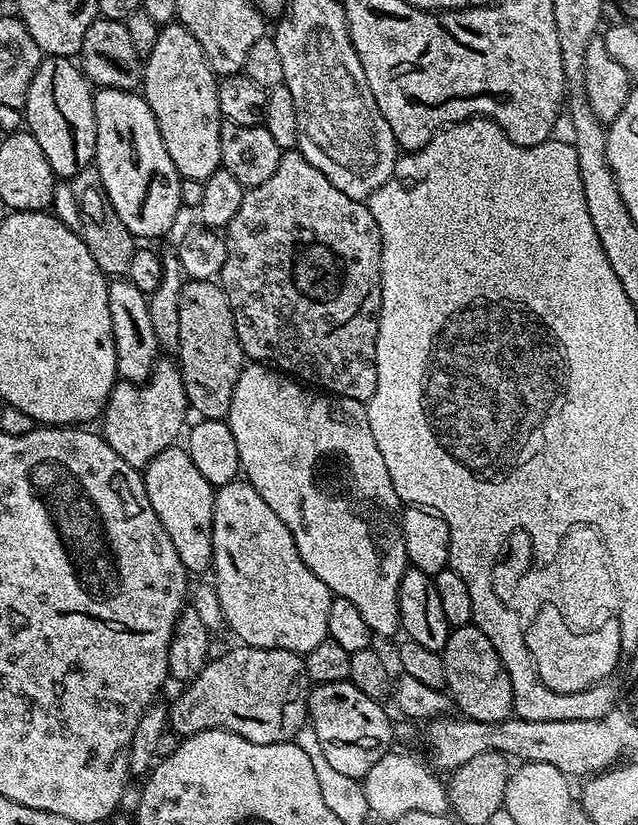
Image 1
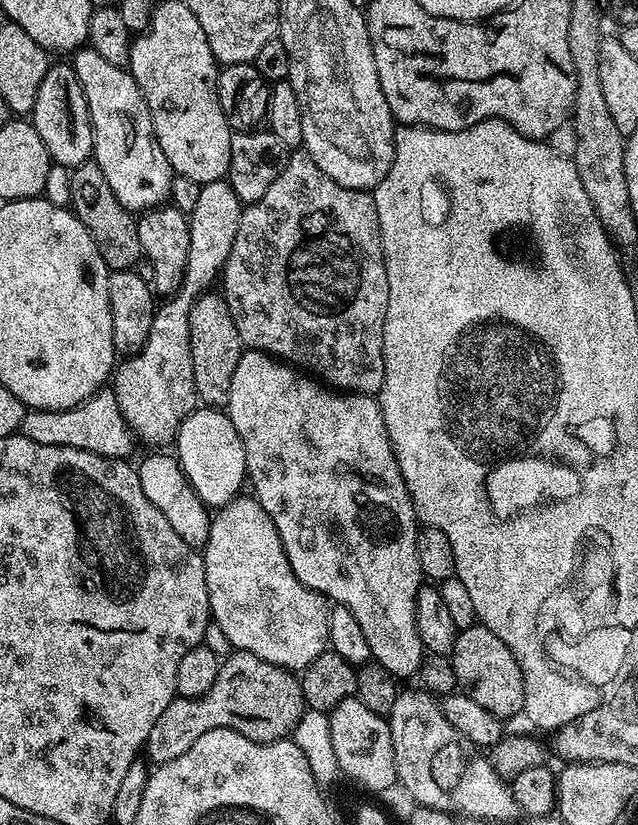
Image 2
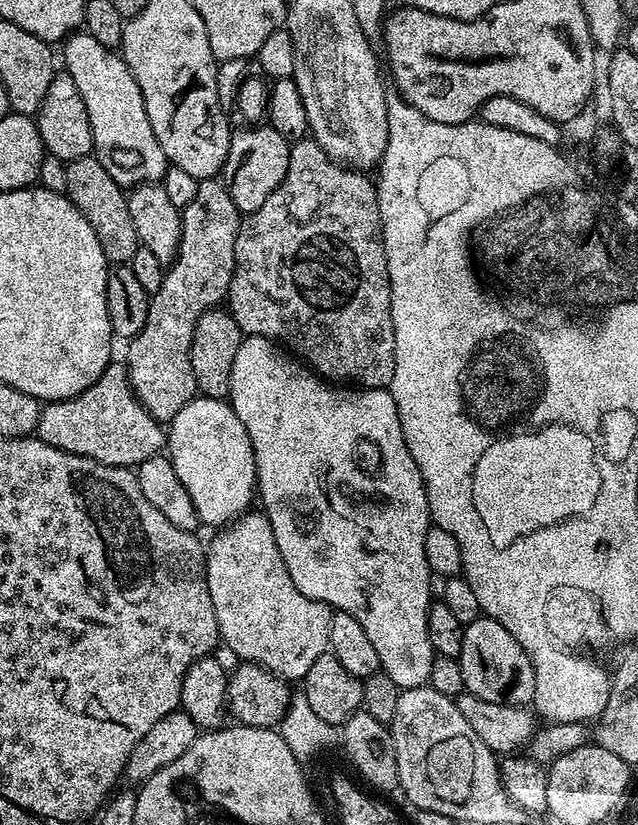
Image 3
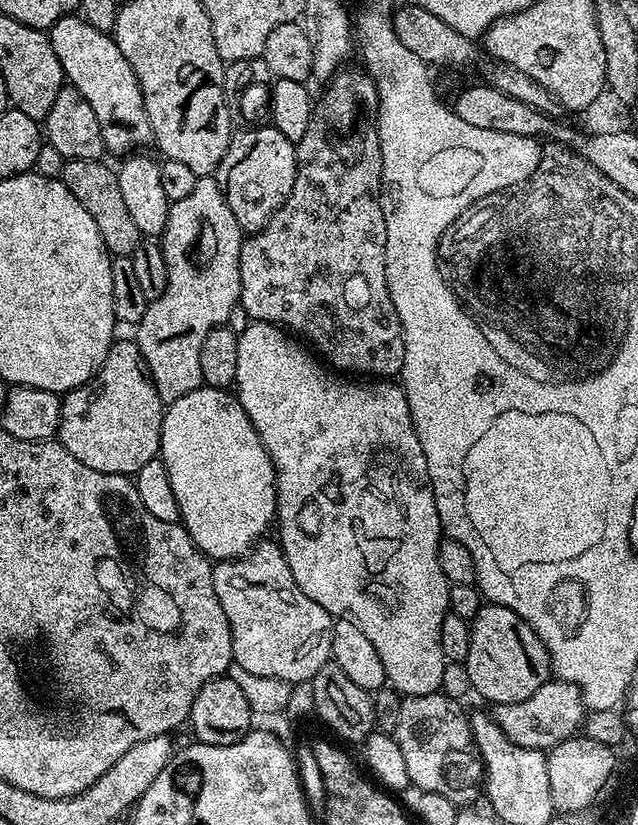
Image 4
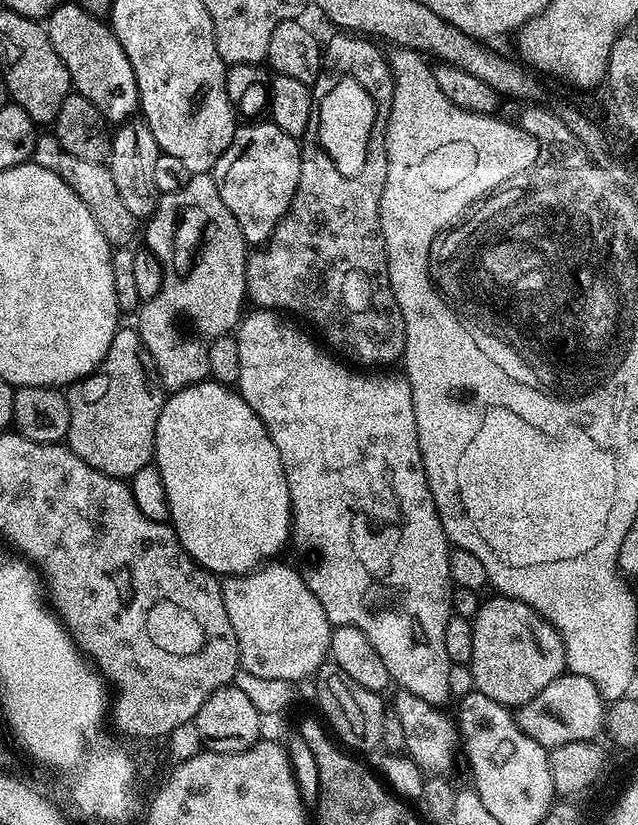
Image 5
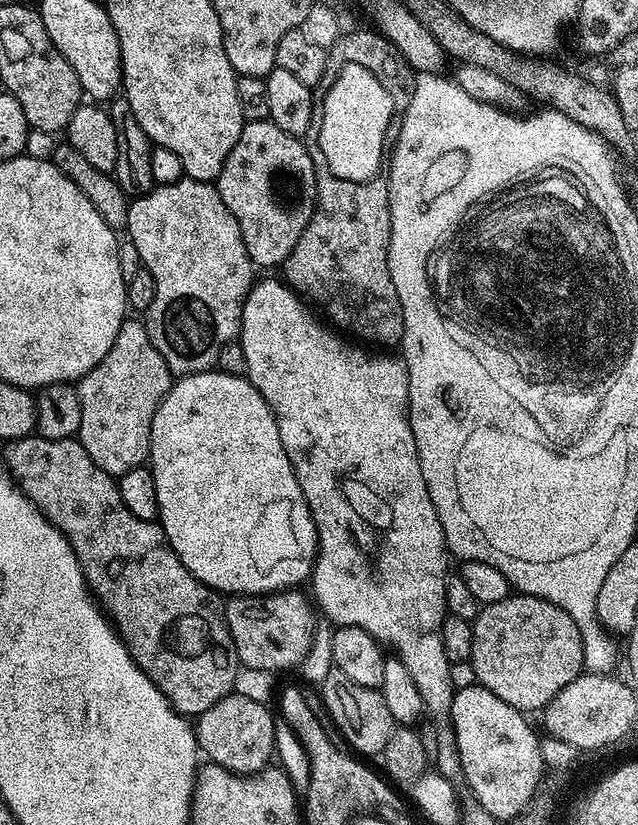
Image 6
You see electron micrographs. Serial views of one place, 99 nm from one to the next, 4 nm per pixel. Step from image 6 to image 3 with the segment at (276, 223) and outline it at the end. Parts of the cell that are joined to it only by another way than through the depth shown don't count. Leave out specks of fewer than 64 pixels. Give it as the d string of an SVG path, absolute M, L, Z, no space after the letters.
M244 126L233 131L228 157L224 163L222 183L228 189L234 206L247 214L258 210L286 178L290 166L290 142L270 126Z

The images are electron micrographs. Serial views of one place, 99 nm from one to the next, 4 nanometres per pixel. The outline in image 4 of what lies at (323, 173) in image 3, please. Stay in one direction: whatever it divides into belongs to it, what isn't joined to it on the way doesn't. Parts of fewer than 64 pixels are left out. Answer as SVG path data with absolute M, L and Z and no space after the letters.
M314 118L310 122L310 130L306 130L306 134L302 134L302 138L295 141L296 177L294 178L294 190L290 194L290 198L286 198L286 202L266 222L263 230L251 233L241 243L239 307L242 312L244 308L249 321L261 320L267 324L274 324L297 337L303 338L333 369L339 370L341 373L356 374L352 372L361 372L364 375L361 377L364 378L396 378L404 369L404 331L400 325L398 314L394 310L394 302L390 298L390 290L386 282L386 218L384 217L384 208L380 205L380 189L382 187L380 143L375 134L369 135L368 141L364 144L364 149L360 152L360 161L357 164L348 165L336 153L335 146L328 141L327 131L329 132L329 129L326 127L325 121Z

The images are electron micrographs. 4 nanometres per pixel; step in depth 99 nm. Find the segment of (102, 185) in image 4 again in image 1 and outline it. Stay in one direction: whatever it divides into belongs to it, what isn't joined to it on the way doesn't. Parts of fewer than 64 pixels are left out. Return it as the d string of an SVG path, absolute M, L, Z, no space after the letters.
M95 167L83 168L79 174L71 177L70 183L74 190L74 202L78 202L78 214L82 218L79 234L86 242L86 250L90 250L90 255L94 262L98 262L105 277L123 277L130 270L130 258L134 258L136 253L137 237L126 230L126 226L122 226L122 218L118 218Z

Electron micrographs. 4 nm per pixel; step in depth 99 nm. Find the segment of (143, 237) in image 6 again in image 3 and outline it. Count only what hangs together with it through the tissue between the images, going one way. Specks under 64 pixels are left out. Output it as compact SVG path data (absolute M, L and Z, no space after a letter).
M219 179L202 180L190 206L182 209L181 242L176 259L163 273L160 289L149 299L149 312L141 332L127 345L126 367L134 394L156 420L170 422L197 395L192 365L194 326L206 310L227 297L234 274L234 242L242 213L234 206Z

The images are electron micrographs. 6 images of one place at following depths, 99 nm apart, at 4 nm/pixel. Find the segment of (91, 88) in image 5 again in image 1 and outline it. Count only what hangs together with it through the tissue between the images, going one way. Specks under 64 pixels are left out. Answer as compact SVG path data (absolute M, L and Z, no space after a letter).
M96 88L92 101L96 119L96 173L102 178L102 186L118 218L122 218L122 226L141 241L152 242L148 240L166 235L176 215L182 212L182 178L174 162L170 162L170 154L166 154L158 122L139 91Z

